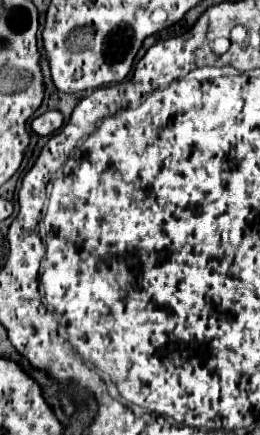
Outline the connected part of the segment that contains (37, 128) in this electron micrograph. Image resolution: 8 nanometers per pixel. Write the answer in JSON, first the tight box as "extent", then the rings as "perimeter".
{"extent":[32,110,64,136],"perimeter":[[[52,110],[52,112],[44,112],[42,116],[32,120],[32,132],[38,136],[50,136],[52,132],[56,132],[62,126],[64,118],[60,112]]]}

